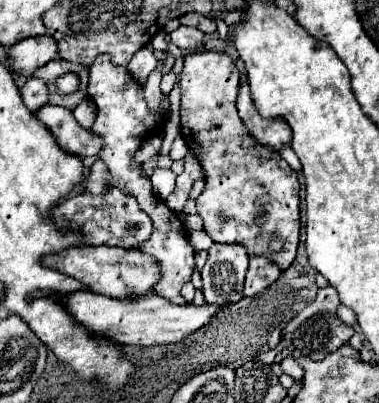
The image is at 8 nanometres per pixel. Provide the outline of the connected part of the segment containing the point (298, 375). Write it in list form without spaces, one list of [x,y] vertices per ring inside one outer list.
[[[286,357],[286,359],[280,363],[280,367],[282,367],[282,371],[284,371],[286,375],[294,377],[296,381],[300,381],[300,379],[302,379],[302,375],[304,375],[302,367],[296,363],[296,359],[294,359],[294,357]]]

